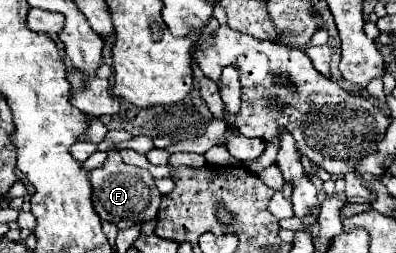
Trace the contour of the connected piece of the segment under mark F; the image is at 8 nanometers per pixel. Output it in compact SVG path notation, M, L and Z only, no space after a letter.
M115 145L109 147L107 161L99 169L91 171L89 181L93 185L93 207L101 219L117 225L119 229L127 229L135 225L137 221L155 219L159 201L161 201L161 193L155 187L151 173L147 169L125 165Z

